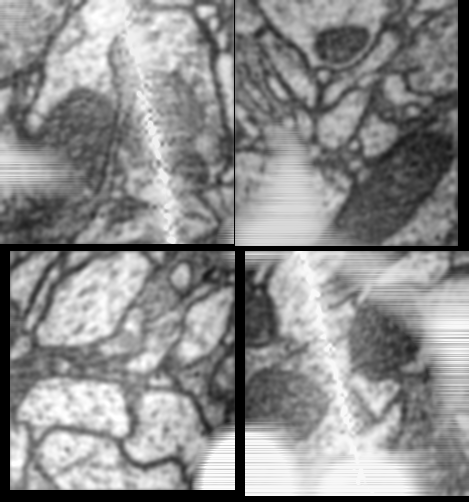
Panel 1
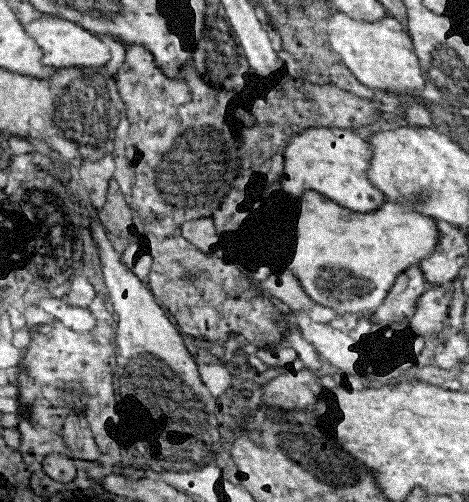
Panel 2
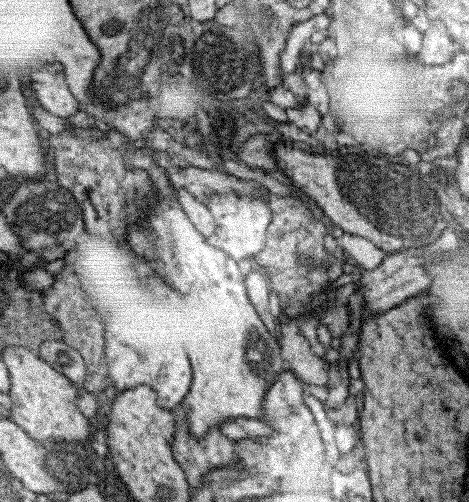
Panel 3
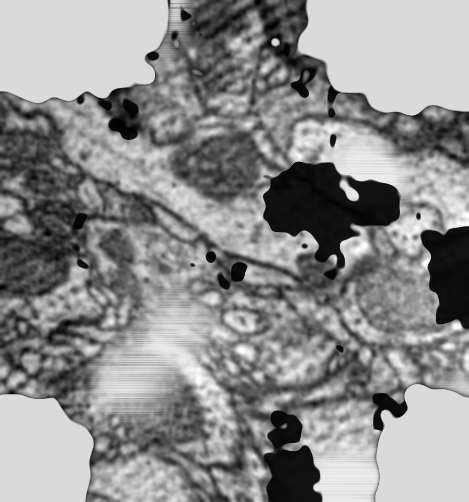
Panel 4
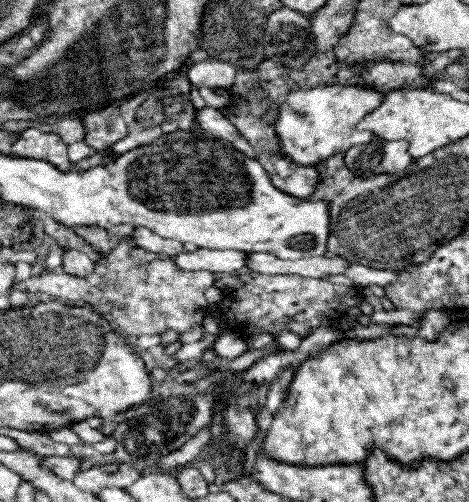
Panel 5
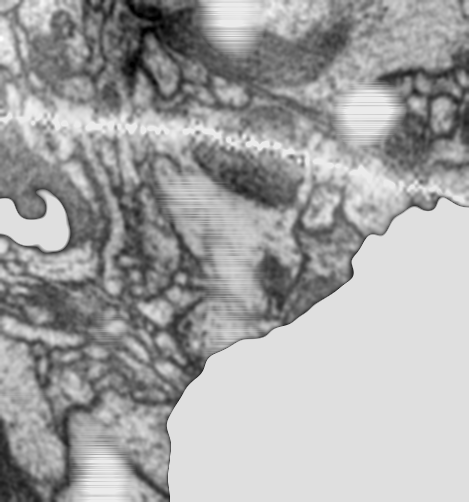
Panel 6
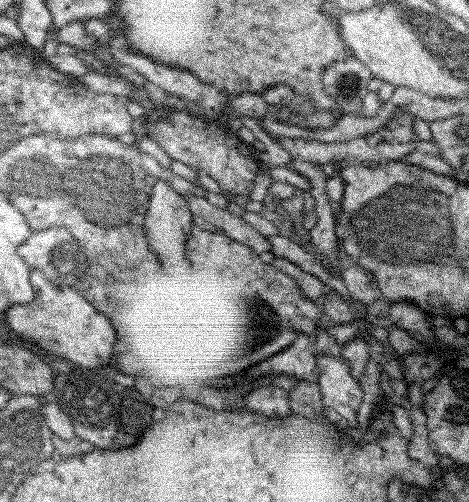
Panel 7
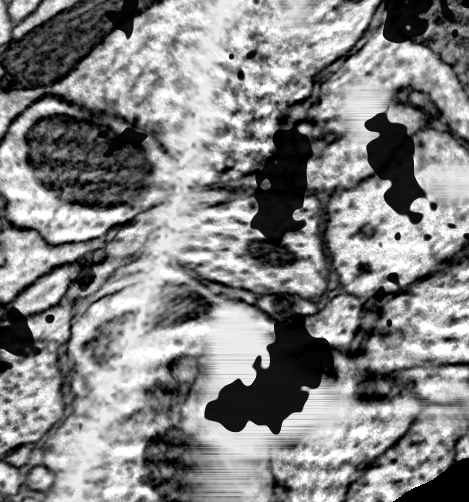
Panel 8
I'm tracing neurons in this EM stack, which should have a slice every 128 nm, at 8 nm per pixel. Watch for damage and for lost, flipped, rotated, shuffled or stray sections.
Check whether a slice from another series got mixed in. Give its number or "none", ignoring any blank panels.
8

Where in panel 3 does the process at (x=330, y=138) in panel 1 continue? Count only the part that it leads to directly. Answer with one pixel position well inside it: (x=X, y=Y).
(x=297, y=349)

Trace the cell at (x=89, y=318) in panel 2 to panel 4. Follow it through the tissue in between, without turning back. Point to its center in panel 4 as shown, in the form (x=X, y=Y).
(x=106, y=322)

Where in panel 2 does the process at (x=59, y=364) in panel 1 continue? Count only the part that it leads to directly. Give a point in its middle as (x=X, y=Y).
(x=419, y=117)

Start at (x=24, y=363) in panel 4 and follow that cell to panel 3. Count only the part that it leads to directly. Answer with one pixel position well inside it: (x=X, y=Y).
(x=340, y=31)

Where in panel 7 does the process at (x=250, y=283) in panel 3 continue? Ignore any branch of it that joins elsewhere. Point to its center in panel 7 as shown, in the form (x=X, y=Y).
(x=282, y=248)

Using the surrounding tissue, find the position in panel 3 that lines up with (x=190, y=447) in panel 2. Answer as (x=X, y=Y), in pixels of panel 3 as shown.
(x=413, y=222)

